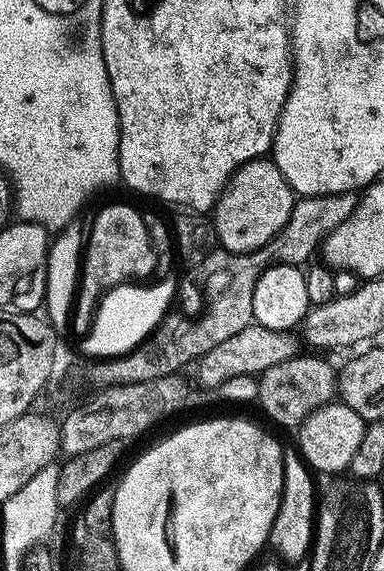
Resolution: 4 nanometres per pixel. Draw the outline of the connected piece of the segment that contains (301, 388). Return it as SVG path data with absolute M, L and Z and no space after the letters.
M294 354L286 362L278 362L278 366L270 366L270 370L260 373L260 398L258 407L269 416L276 424L281 424L284 428L299 429L304 420L314 410L318 410L324 404L333 403L338 392L338 372L328 360L323 360L323 355L308 354L312 356L300 356Z

